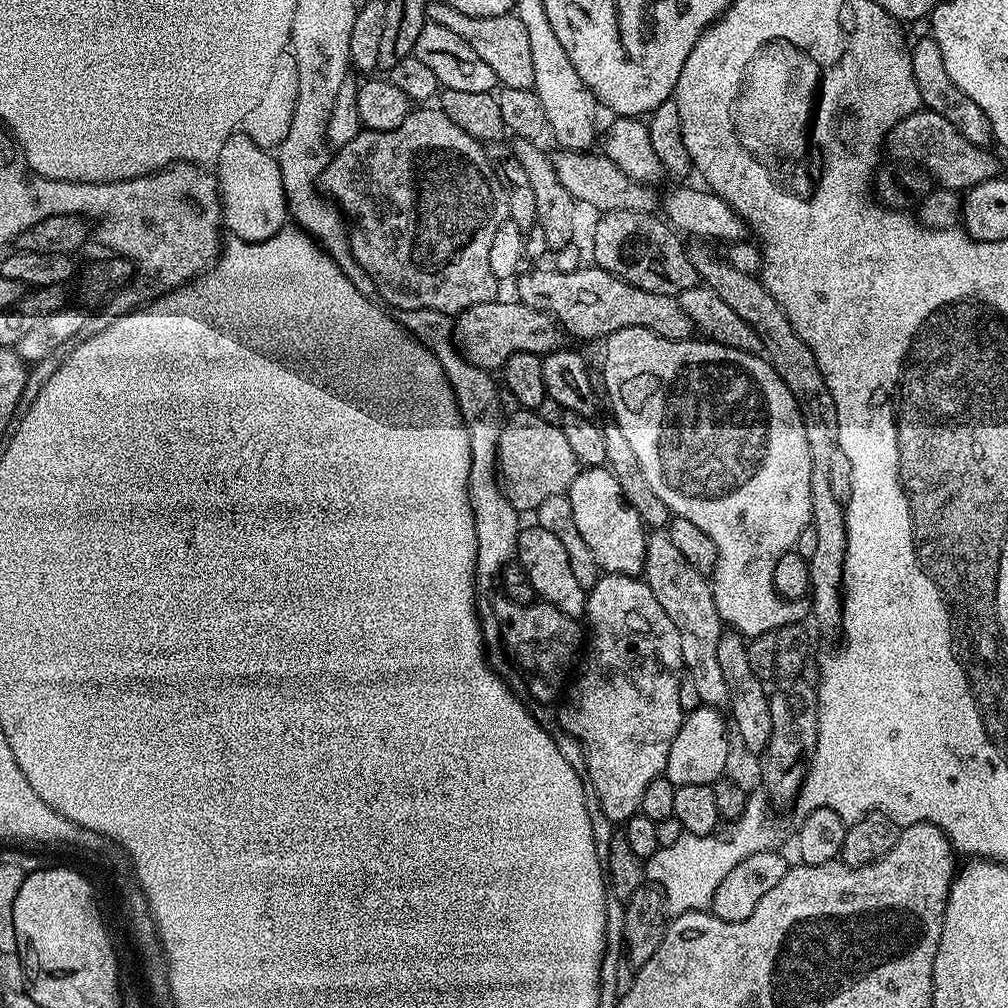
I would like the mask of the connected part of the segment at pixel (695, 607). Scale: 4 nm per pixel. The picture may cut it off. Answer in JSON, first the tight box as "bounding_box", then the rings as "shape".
{"bounding_box":[642,530,728,706],"shape":[[[652,530],[647,533],[646,562],[642,579],[650,586],[654,598],[658,598],[658,606],[666,610],[670,622],[678,630],[678,642],[682,642],[682,662],[684,671],[694,677],[691,691],[701,705],[724,706],[728,702],[726,677],[722,675],[718,663],[718,642],[722,631],[722,621],[718,614],[718,606],[714,606],[712,585],[686,558],[675,548],[674,542],[663,531]]]}

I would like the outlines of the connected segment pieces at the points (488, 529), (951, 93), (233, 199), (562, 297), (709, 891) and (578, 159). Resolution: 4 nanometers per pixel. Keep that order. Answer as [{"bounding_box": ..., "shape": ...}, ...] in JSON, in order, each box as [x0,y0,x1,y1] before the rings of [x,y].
[{"bounding_box":[406,308,522,594],"shape":[[[419,308],[418,310],[410,310],[406,313],[406,327],[409,332],[412,333],[413,336],[416,337],[417,340],[420,341],[424,347],[428,348],[432,352],[432,357],[442,366],[442,370],[448,376],[449,382],[452,384],[452,393],[456,396],[456,405],[458,406],[458,410],[460,411],[460,417],[464,419],[464,426],[468,431],[468,442],[470,448],[470,454],[472,455],[472,465],[470,466],[470,478],[468,479],[468,497],[472,499],[472,513],[474,514],[474,518],[476,519],[476,591],[480,594],[488,594],[493,591],[492,587],[497,587],[498,581],[501,579],[501,572],[508,564],[513,563],[515,554],[516,554],[516,543],[518,542],[518,538],[520,537],[520,529],[522,527],[522,516],[521,513],[516,511],[516,508],[510,506],[510,502],[506,502],[506,498],[502,494],[502,490],[500,489],[499,483],[496,478],[496,446],[498,444],[498,438],[500,437],[500,431],[504,429],[504,421],[506,419],[506,412],[503,412],[500,409],[500,392],[501,389],[498,387],[496,389],[496,384],[492,381],[493,373],[491,371],[485,370],[483,368],[475,368],[473,364],[460,353],[460,349],[457,348],[456,342],[454,339],[454,320],[449,313],[439,312],[438,310],[430,310],[429,308]]]},{"bounding_box":[910,34,994,148],"shape":[[[924,34],[924,37],[916,45],[911,45],[910,55],[914,82],[918,82],[921,105],[929,112],[942,114],[942,118],[946,118],[946,122],[950,122],[950,126],[954,126],[954,130],[958,130],[958,134],[962,134],[962,138],[974,142],[974,146],[988,148],[994,140],[990,119],[983,113],[981,106],[974,102],[973,98],[968,98],[954,84],[949,71],[946,70],[938,42],[932,39],[931,35]]]},{"bounding_box":[214,130,290,244],"shape":[[[238,130],[228,139],[226,146],[222,146],[222,154],[216,159],[216,161],[214,161],[214,175],[216,178],[216,186],[220,189],[220,214],[222,217],[222,224],[223,227],[227,229],[229,233],[231,233],[231,235],[242,238],[248,244],[261,244],[270,238],[274,238],[278,233],[280,233],[280,229],[285,227],[286,221],[290,216],[288,210],[288,199],[284,197],[282,174],[280,173],[280,161],[271,151],[269,151],[269,149],[258,146],[248,137],[248,135],[246,135],[246,133],[244,133],[242,130]]]},{"bounding_box":[515,266,693,340],"shape":[[[544,266],[533,267],[536,268],[533,272],[525,271],[515,277],[515,299],[528,308],[548,313],[567,335],[570,333],[578,338],[606,338],[620,329],[648,328],[652,333],[671,340],[688,340],[693,337],[692,323],[675,297],[642,290],[595,266],[582,266],[579,270],[570,272],[558,272],[552,266],[540,267]]]},{"bounding_box":[645,795,772,917],"shape":[[[749,795],[743,815],[729,827],[732,829],[729,830],[728,836],[732,841],[728,841],[723,830],[717,830],[711,836],[695,836],[685,832],[678,838],[678,842],[660,848],[646,861],[645,877],[649,881],[653,880],[653,885],[660,884],[663,903],[673,917],[707,909],[722,878],[726,878],[726,874],[730,874],[740,860],[745,860],[750,854],[763,852],[769,847],[768,839],[772,836],[772,828],[768,825],[770,804],[763,795],[760,796]]]},{"bounding_box":[551,149,658,213],"shape":[[[559,149],[551,155],[552,165],[558,180],[566,190],[581,205],[589,204],[597,208],[597,213],[605,212],[650,212],[655,213],[658,208],[658,196],[656,200],[655,187],[652,184],[644,184],[641,180],[630,178],[628,174],[622,174],[610,158],[603,154],[596,154],[588,150]]]}]

